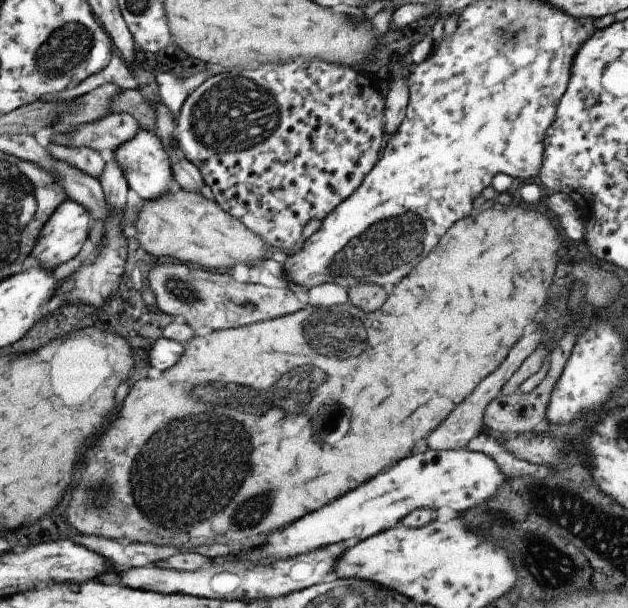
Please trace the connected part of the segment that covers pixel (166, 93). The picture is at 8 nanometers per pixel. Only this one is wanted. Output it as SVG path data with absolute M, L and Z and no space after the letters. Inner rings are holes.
M206 71L196 73L188 78L176 78L171 76L170 73L157 75L159 96L161 96L169 111L177 115L176 119L189 93L199 87L206 80L206 77Z

